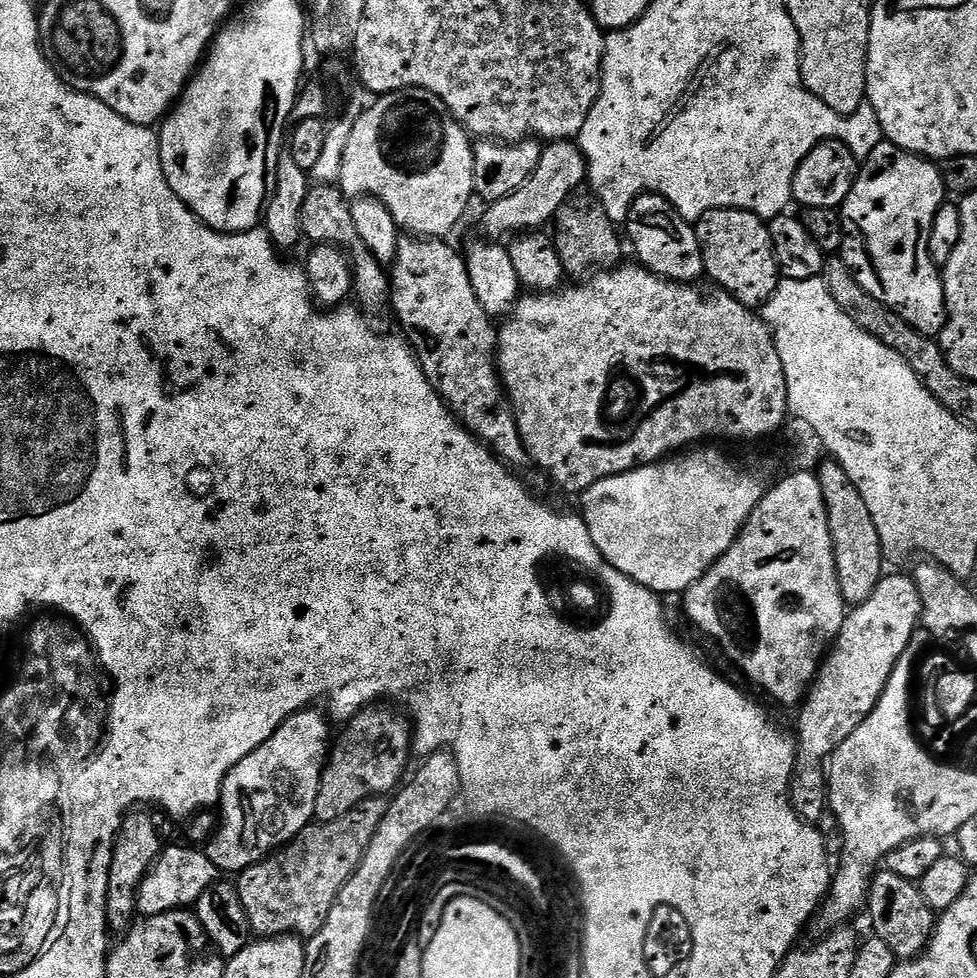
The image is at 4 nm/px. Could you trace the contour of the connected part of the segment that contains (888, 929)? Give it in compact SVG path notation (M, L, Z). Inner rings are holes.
M887 870L877 871L872 877L872 885L868 887L867 912L872 919L871 931L878 938L882 938L886 946L890 946L900 962L913 960L927 948L938 919L937 913L926 902L917 881L898 878L898 874Z

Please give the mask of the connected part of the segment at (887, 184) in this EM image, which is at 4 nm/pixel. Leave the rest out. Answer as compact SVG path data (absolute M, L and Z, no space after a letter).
M883 142L878 145L867 160L860 164L854 186L842 206L842 215L864 235L876 280L880 283L882 299L890 308L899 311L900 316L910 326L914 326L923 336L939 337L948 319L948 308L944 305L944 281L941 269L932 261L928 249L930 230L938 210L946 202L946 189L941 169L933 161L916 156L913 152Z

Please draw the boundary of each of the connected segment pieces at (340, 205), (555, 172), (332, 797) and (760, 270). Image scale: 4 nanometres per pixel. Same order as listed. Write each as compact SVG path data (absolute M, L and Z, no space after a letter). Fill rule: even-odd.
M319 183L313 185L304 200L301 210L303 237L311 243L332 243L345 248L352 262L353 297L357 305L367 313L378 312L389 307L391 301L391 279L362 238L358 236L352 219L351 203L337 185Z
M558 140L549 143L541 151L538 166L531 178L522 186L518 186L514 194L501 200L493 200L485 207L488 209L484 212L485 233L483 232L483 235L488 238L502 238L498 236L508 235L511 237L513 234L534 232L551 225L560 207L568 203L573 193L585 187L587 179L588 163L579 143L572 140Z
M369 706L341 727L344 729L331 745L318 786L317 821L334 822L334 818L342 818L342 814L354 810L371 796L387 797L405 779L409 771L408 756L413 755L414 728L403 711L395 712L392 708L395 707Z
M719 208L710 210L701 216L694 224L696 237L700 243L700 249L704 255L704 270L707 279L713 285L719 286L731 294L735 300L742 302L753 310L763 309L768 299L776 292L776 287L781 282L780 268L776 265L776 255L772 239L768 233L768 224L755 216L753 212L747 212L741 208Z

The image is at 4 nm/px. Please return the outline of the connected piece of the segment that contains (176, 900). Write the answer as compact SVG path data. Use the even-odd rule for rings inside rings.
M172 844L163 849L160 857L152 863L152 868L144 875L144 881L140 883L140 889L136 895L136 910L141 917L157 916L163 912L179 912L181 910L191 909L210 890L210 886L217 883L218 870L214 862L210 862L207 851L201 850L196 846L187 846L183 848L180 844Z

